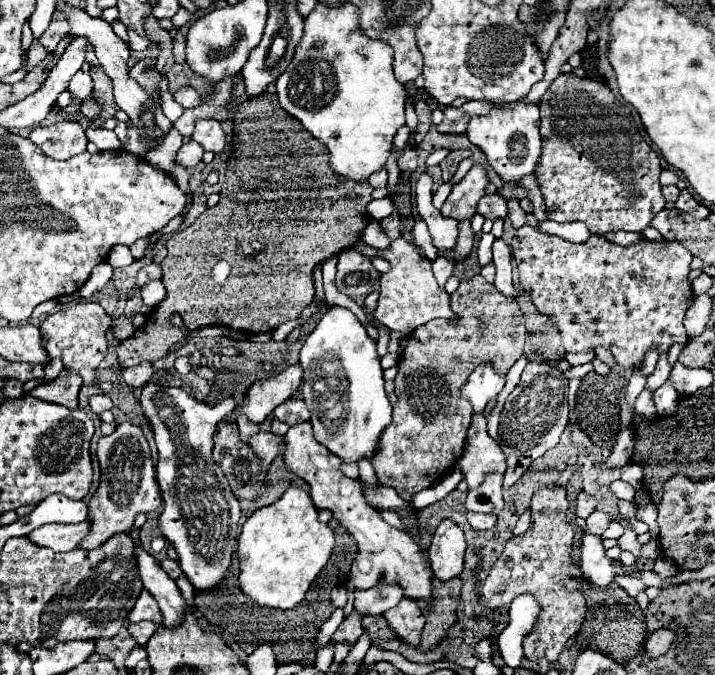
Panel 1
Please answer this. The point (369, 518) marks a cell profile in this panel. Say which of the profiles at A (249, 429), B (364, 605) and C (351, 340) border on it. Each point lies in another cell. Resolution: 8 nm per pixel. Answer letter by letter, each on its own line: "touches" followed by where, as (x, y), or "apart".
A: apart
B: touches (373, 585)
C: touches (322, 442)

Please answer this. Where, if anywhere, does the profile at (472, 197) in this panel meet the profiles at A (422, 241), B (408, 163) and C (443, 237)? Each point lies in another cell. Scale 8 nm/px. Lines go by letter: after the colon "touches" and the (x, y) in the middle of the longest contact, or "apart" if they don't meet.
A: apart
B: apart
C: touches (446, 216)

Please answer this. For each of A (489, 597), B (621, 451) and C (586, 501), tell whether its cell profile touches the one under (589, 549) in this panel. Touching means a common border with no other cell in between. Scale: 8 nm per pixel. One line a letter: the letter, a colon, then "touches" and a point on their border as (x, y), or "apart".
A: touches (580, 571)
B: apart
C: apart

